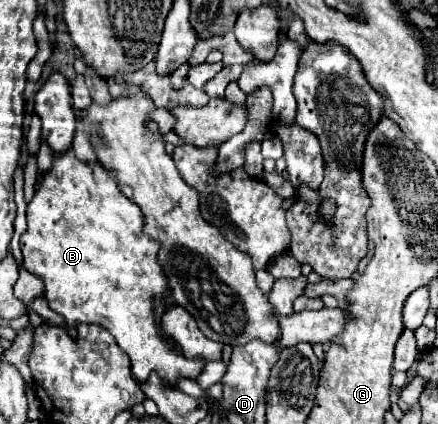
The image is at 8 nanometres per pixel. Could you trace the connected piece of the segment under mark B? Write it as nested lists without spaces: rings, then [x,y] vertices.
[[[73,149],[57,153],[51,169],[41,173],[35,183],[35,195],[27,207],[27,231],[21,235],[23,267],[45,283],[45,299],[53,311],[65,317],[71,335],[75,335],[77,323],[99,323],[129,355],[131,371],[139,381],[145,381],[151,371],[157,371],[159,377],[175,387],[177,377],[195,379],[205,363],[187,361],[181,355],[181,349],[175,347],[165,333],[159,335],[159,325],[155,325],[155,307],[159,305],[161,309],[165,305],[163,297],[169,287],[157,261],[159,245],[143,233],[141,217],[141,209],[119,191],[115,173],[103,169],[99,161],[79,161]]]

